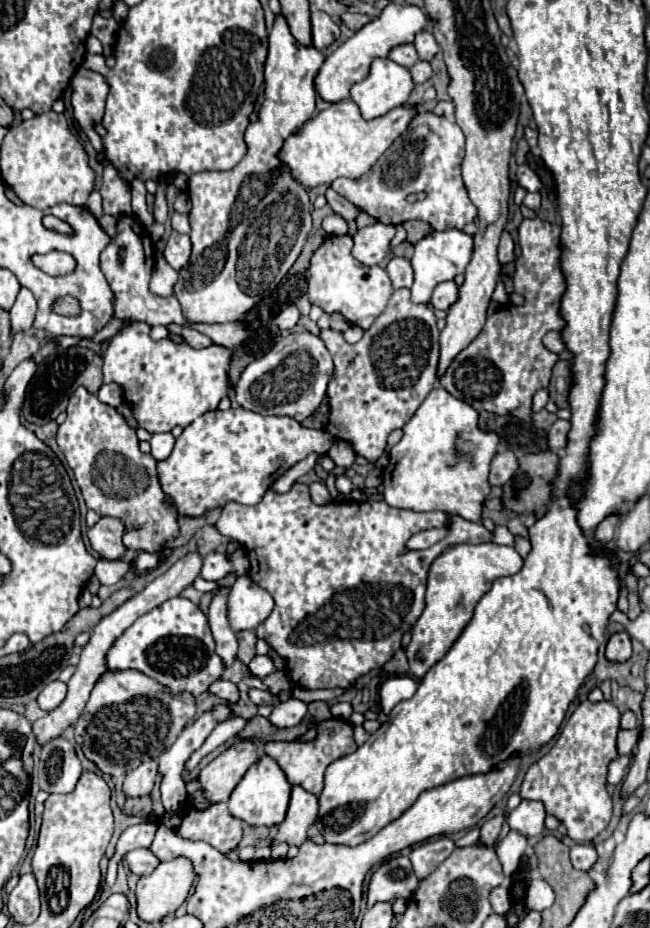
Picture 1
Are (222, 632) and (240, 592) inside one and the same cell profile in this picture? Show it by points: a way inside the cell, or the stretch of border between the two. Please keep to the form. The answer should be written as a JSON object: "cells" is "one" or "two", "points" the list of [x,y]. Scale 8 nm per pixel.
{"cells":"two","points":[[231,587],[229,597],[227,598],[227,612],[229,622],[231,623],[231,628],[233,628],[233,630],[236,633]]}

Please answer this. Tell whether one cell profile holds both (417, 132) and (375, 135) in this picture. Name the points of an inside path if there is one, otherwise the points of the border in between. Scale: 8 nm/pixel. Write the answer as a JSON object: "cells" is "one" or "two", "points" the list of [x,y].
{"cells":"two","points":[[340,177],[357,179],[363,176],[365,172],[368,172],[373,167],[373,164],[389,149],[389,146],[407,130],[413,118],[421,109]]}

